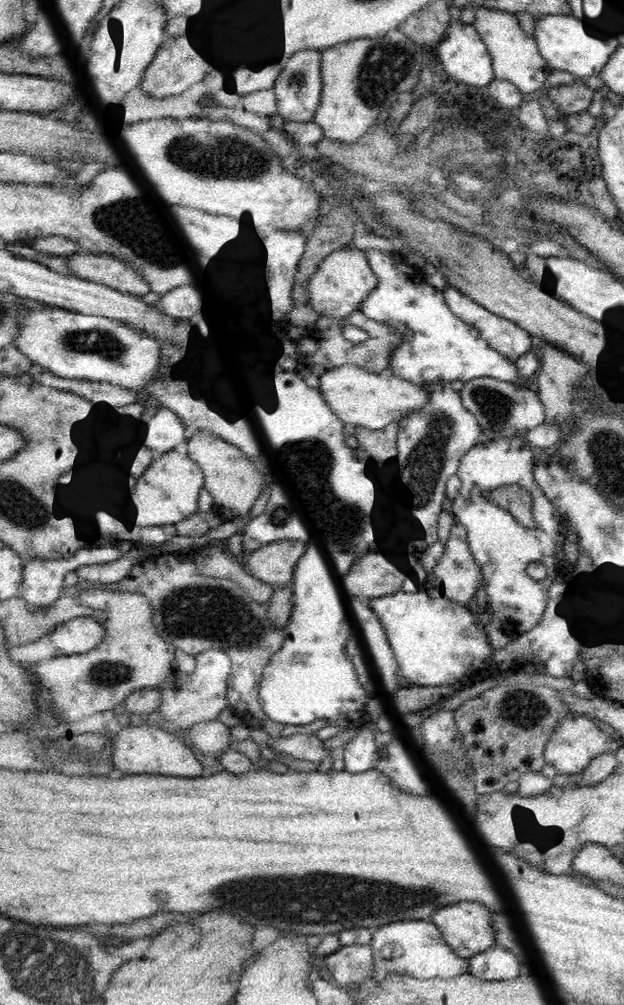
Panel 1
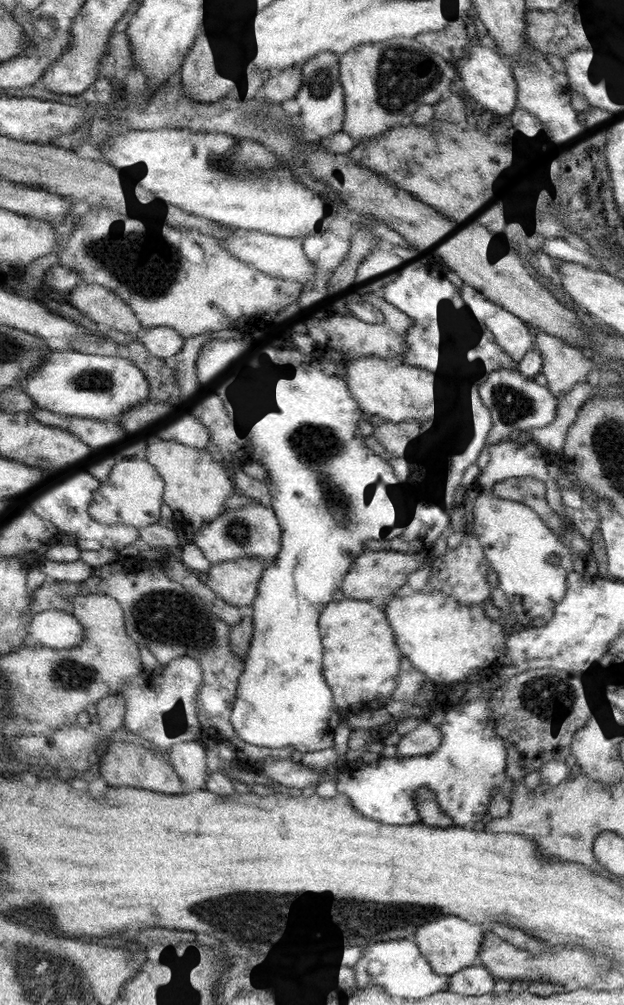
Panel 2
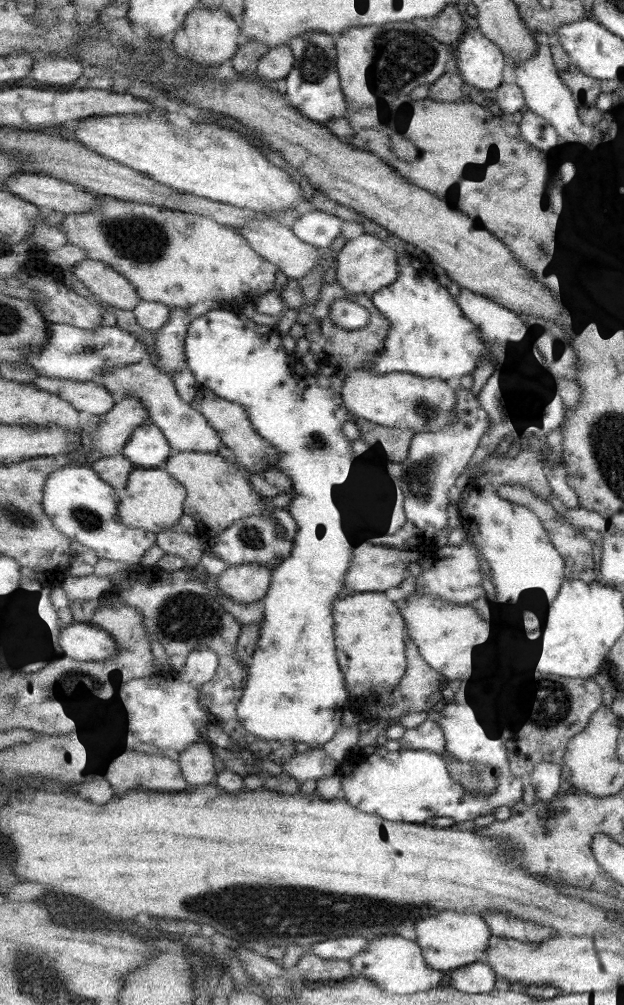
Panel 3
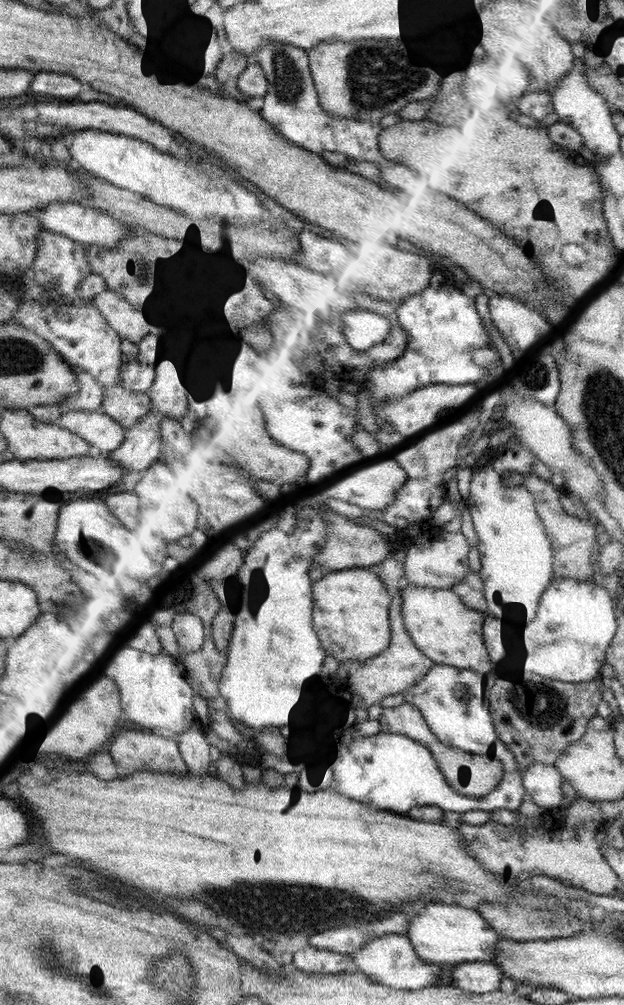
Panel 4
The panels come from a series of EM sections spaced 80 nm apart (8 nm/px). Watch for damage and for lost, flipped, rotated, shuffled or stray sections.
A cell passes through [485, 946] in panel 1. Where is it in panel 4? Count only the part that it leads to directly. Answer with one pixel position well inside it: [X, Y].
[448, 934]

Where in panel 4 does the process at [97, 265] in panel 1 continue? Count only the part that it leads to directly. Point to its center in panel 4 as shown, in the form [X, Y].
[130, 325]

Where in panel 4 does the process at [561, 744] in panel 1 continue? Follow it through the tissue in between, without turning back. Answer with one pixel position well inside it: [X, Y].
[591, 767]

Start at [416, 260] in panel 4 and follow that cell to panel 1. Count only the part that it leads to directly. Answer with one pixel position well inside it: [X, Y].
[345, 280]

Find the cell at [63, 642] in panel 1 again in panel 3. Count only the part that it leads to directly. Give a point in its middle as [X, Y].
[81, 642]

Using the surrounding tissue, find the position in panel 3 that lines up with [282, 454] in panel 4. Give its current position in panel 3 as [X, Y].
[269, 443]

